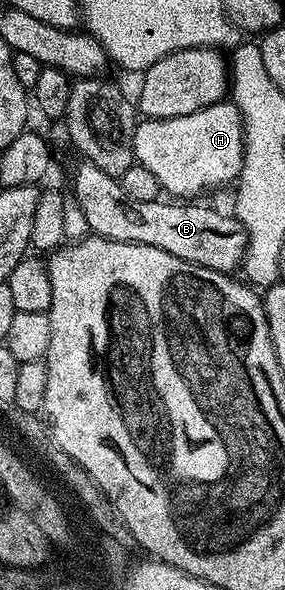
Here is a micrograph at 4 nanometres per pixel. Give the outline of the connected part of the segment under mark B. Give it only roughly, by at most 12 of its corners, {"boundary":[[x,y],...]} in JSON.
{"boundary":[[82,160],[73,197],[90,234],[232,274],[247,231],[201,203],[130,201]]}

